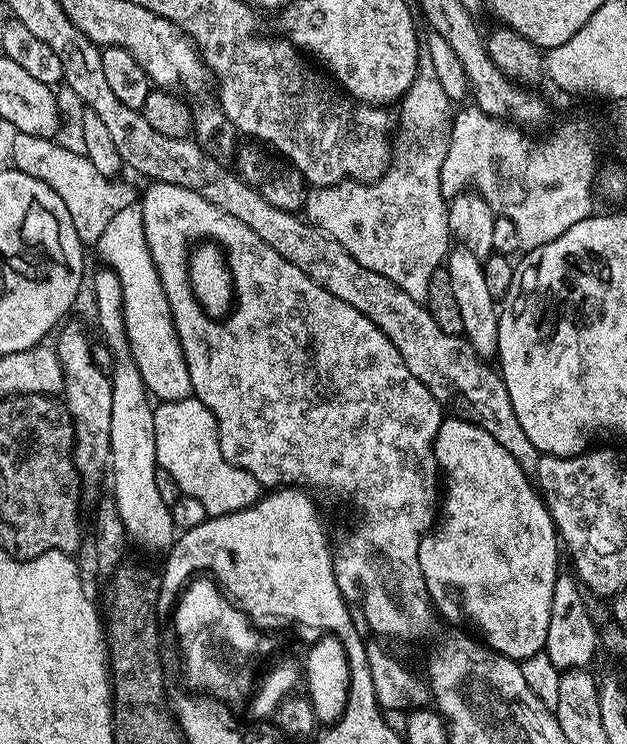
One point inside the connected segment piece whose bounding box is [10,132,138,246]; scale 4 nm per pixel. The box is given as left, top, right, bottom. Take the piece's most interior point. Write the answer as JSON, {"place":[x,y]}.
{"place":[92,198]}

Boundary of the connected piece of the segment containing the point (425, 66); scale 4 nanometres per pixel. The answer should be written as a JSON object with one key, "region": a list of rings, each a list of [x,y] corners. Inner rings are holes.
{"region":[[[421,59],[420,67],[416,74],[416,80],[413,82],[410,90],[399,101],[400,108],[400,124],[398,120],[398,132],[400,128],[400,137],[394,140],[394,155],[390,161],[390,167],[384,175],[371,182],[361,182],[359,180],[343,180],[340,184],[335,184],[329,188],[317,188],[309,191],[306,196],[306,213],[307,219],[316,227],[321,228],[323,232],[335,238],[346,251],[356,259],[366,270],[374,270],[374,274],[382,274],[382,278],[390,278],[390,282],[394,282],[402,290],[406,290],[406,294],[410,294],[410,298],[424,302],[428,299],[428,291],[430,290],[430,274],[434,274],[436,268],[441,267],[445,263],[446,257],[450,251],[450,233],[448,231],[448,205],[444,187],[440,184],[440,175],[442,174],[442,162],[444,155],[448,153],[448,142],[452,134],[452,118],[454,115],[454,101],[446,96],[442,90],[441,83],[435,77],[434,66],[427,59]]]}

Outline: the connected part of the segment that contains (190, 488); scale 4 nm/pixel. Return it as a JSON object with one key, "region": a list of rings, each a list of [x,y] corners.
{"region":[[[196,397],[180,400],[168,400],[159,403],[154,409],[155,454],[157,465],[166,470],[185,496],[198,498],[205,507],[208,516],[225,516],[238,510],[249,508],[262,495],[262,485],[248,471],[230,463],[222,454],[220,435],[217,434],[217,422],[213,412]]]}

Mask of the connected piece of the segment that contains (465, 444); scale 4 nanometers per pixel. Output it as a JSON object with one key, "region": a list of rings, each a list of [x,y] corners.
{"region":[[[441,419],[438,426],[434,454],[436,455],[436,467],[442,473],[442,507],[439,509],[434,527],[422,538],[422,542],[418,546],[418,566],[422,566],[422,578],[426,582],[428,597],[432,599],[433,609],[438,613],[439,619],[441,616],[442,619],[456,624],[452,626],[477,628],[477,630],[472,630],[478,633],[479,639],[492,651],[501,652],[506,658],[521,662],[544,651],[546,630],[550,626],[550,602],[554,602],[554,582],[561,571],[561,545],[558,543],[556,523],[553,522],[541,493],[534,487],[529,473],[522,470],[522,466],[510,454],[510,450],[506,450],[506,446],[502,446],[494,438],[490,438],[490,434],[486,434],[486,430],[474,426],[469,420],[451,419]]]}

